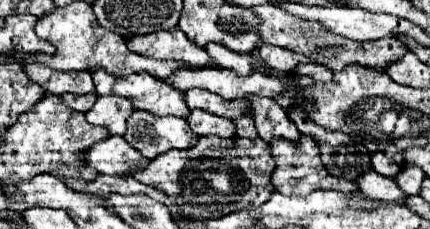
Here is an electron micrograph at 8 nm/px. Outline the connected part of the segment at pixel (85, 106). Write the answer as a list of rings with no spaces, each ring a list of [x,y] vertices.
[[[64,93],[62,99],[64,99],[64,103],[68,107],[72,107],[72,109],[76,109],[80,113],[86,113],[86,111],[92,109],[92,105],[94,105],[94,101],[98,97],[96,95],[72,95],[72,93]]]

